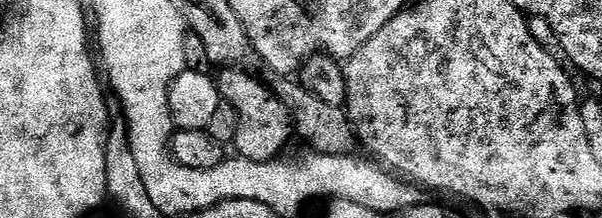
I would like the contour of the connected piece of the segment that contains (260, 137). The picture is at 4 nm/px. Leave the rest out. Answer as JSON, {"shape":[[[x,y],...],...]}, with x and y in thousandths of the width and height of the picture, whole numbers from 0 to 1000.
{"shape":[[[370,317],[362,330],[360,394],[365,459],[387,514],[390,555],[390,615],[387,624],[389,706],[400,729],[427,739],[429,748],[447,748],[462,734],[470,688],[477,674],[483,619],[487,638],[487,569],[477,491],[457,440],[455,413],[444,399],[430,362],[422,362],[419,330],[410,317]]]}

